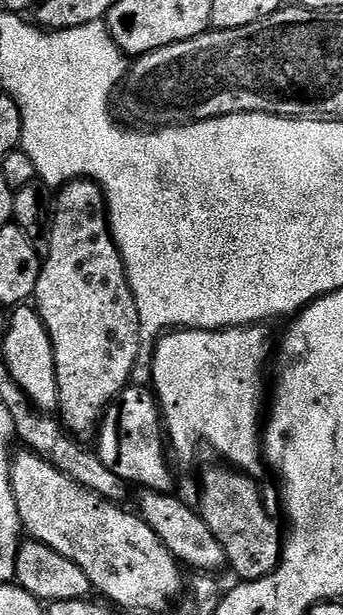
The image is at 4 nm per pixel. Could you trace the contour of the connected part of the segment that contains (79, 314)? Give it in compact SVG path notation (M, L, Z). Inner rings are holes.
M74 179L64 183L58 188L53 199L53 214L51 216L51 236L49 237L49 253L43 259L41 277L37 277L37 289L33 296L33 306L38 311L49 337L53 341L53 357L57 369L57 389L59 390L58 418L64 427L76 437L84 437L98 428L107 404L111 403L123 392L124 387L131 382L131 370L135 368L135 362L139 359L139 345L143 334L141 333L141 321L137 313L137 301L133 297L131 287L127 283L127 270L123 264L121 253L117 249L115 239L111 236L111 225L107 218L107 199L103 191L91 179Z

